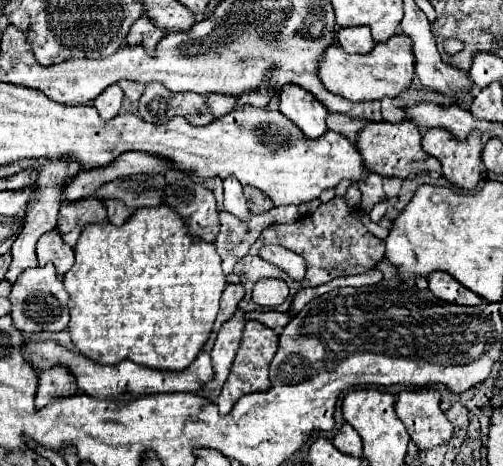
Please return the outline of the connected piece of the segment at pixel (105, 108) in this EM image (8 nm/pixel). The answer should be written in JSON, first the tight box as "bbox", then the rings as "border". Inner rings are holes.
{"bbox":[93,83,123,119],"border":[[[115,83],[115,85],[109,85],[101,95],[97,95],[93,105],[95,105],[95,109],[99,111],[99,115],[103,119],[111,119],[111,117],[115,117],[119,113],[121,101],[123,101],[123,91]]]}

